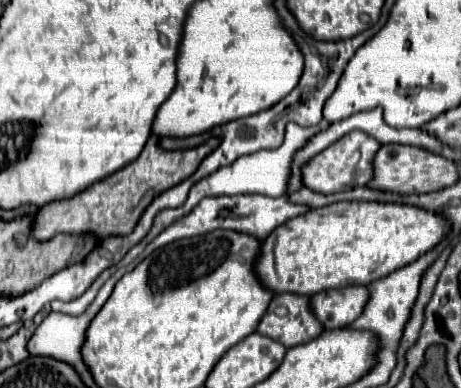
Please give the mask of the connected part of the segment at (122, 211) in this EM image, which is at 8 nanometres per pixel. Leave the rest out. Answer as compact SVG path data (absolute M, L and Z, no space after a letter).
M150 135L138 159L126 165L124 169L96 181L94 185L76 193L74 197L58 199L44 205L34 219L34 235L38 239L52 239L56 233L84 233L84 231L94 231L96 235L102 235L102 239L110 235L128 235L138 225L142 211L146 211L152 199L188 179L198 169L202 159L210 155L218 145L220 137L212 137L210 141L194 149L166 151L158 145L158 139Z

